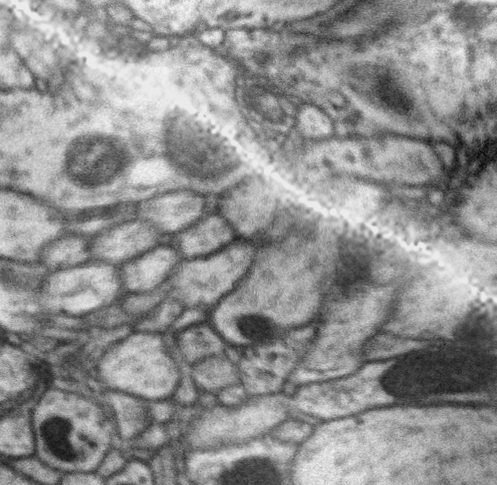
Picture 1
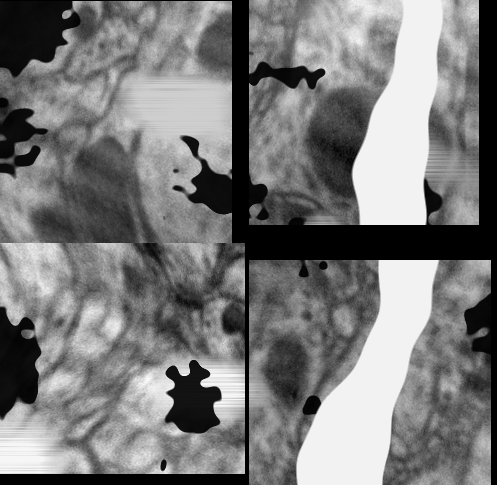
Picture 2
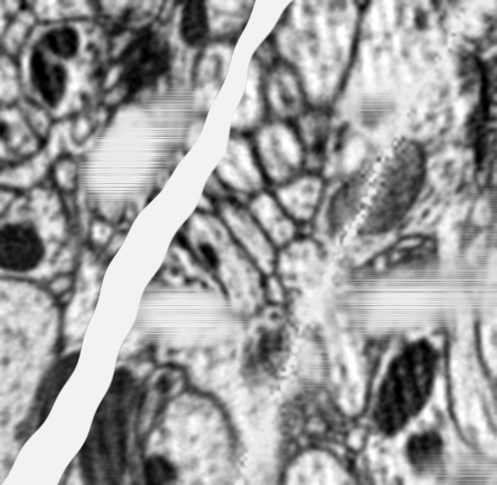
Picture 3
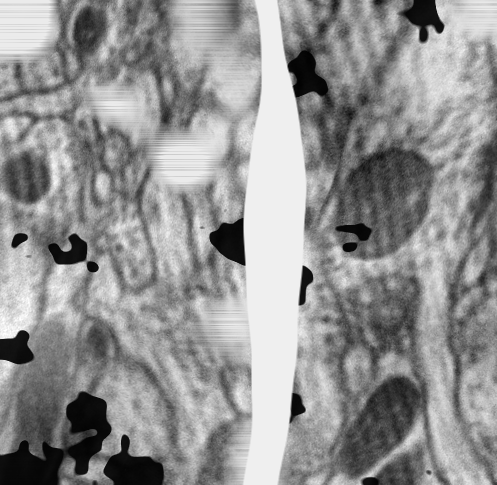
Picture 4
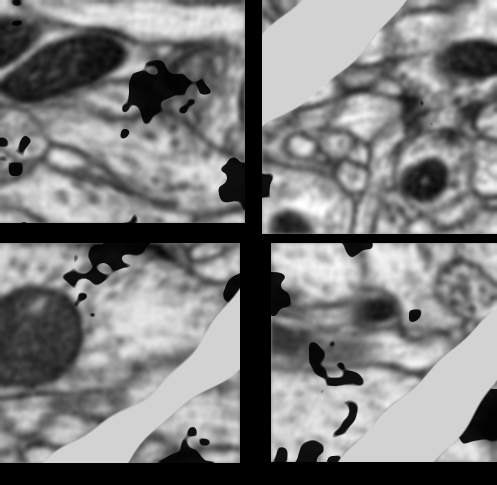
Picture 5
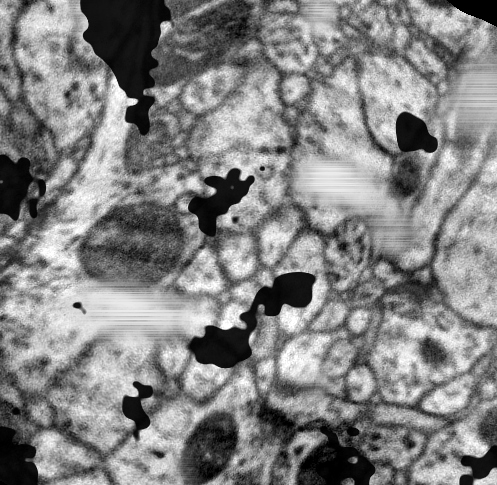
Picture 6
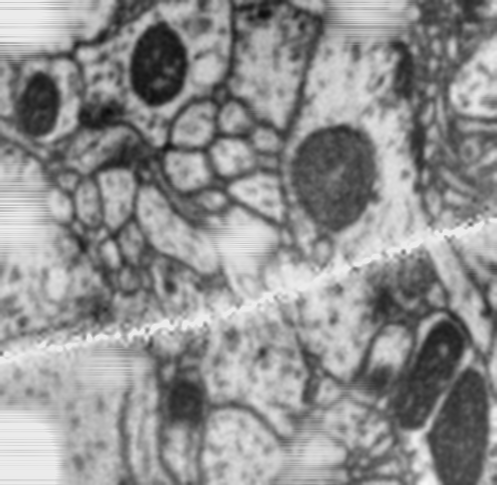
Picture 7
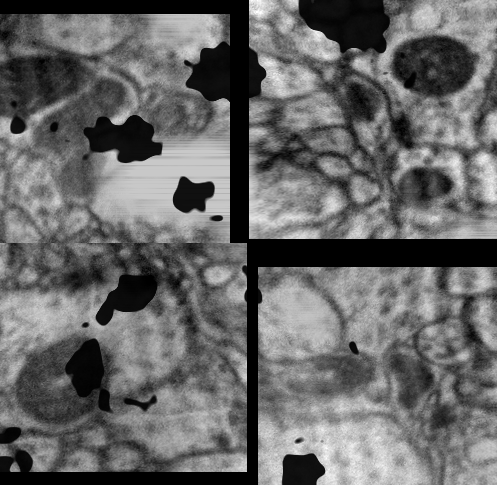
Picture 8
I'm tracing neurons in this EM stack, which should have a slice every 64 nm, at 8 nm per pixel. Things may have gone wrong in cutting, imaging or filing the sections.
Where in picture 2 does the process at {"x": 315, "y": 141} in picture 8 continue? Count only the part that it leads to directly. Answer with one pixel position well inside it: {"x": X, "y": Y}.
{"x": 144, "y": 451}

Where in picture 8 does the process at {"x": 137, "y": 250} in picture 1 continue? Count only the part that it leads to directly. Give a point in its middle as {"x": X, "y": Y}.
{"x": 78, "y": 467}

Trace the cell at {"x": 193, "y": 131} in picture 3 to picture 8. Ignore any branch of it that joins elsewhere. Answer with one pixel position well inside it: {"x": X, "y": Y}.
{"x": 317, "y": 42}

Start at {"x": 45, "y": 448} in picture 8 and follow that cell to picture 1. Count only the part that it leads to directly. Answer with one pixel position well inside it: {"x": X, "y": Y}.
{"x": 176, "y": 210}

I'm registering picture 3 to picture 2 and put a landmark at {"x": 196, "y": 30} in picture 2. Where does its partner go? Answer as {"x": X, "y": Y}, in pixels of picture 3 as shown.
{"x": 48, "y": 237}

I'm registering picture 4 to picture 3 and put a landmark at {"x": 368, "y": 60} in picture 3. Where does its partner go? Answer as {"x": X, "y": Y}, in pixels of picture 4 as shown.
{"x": 408, "y": 50}

